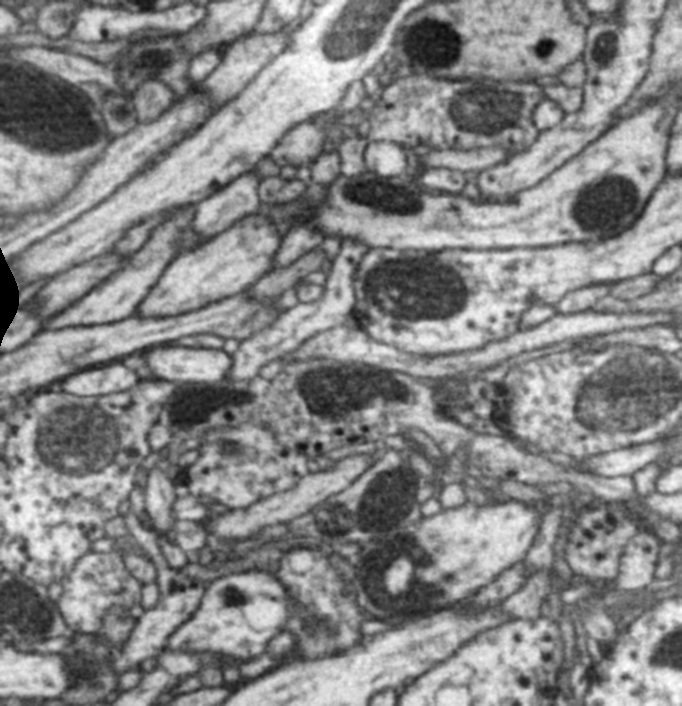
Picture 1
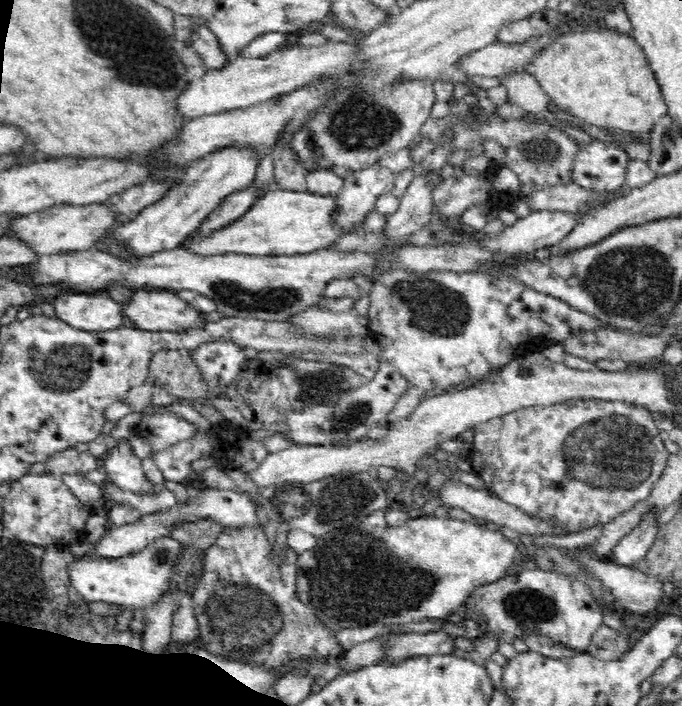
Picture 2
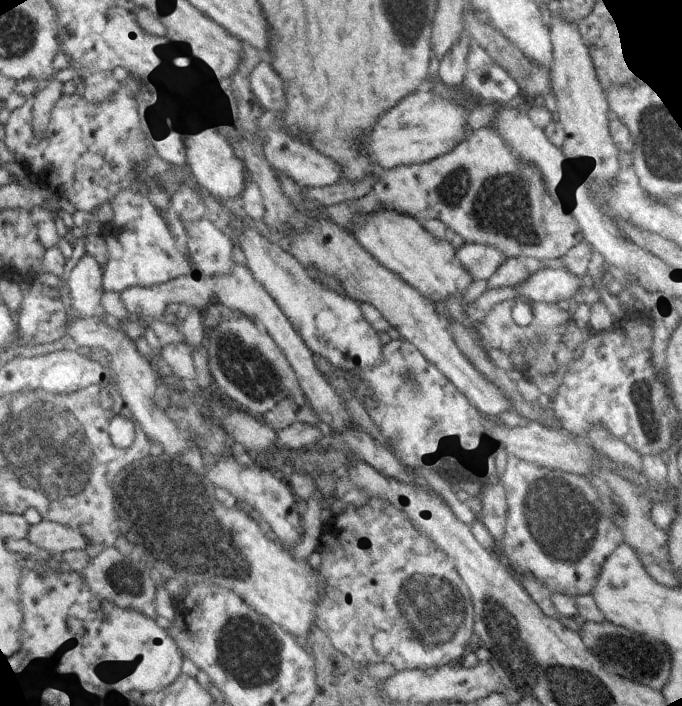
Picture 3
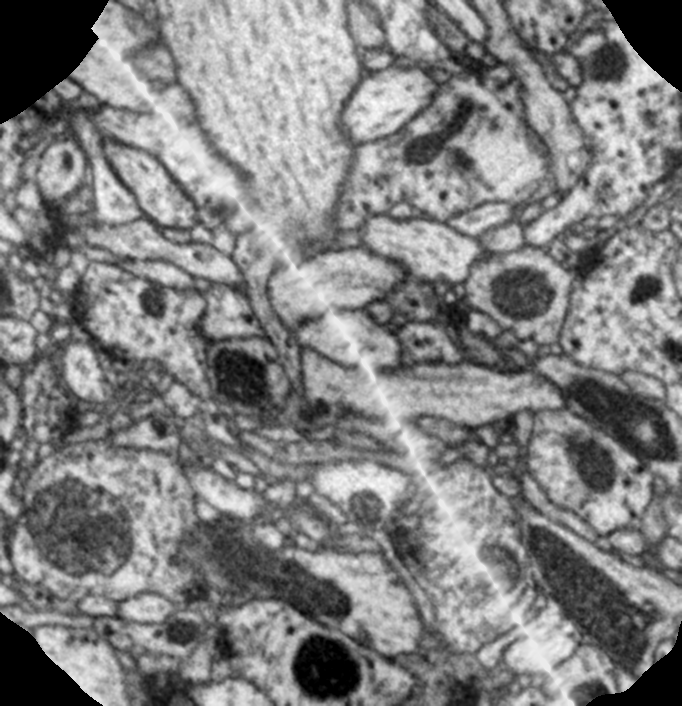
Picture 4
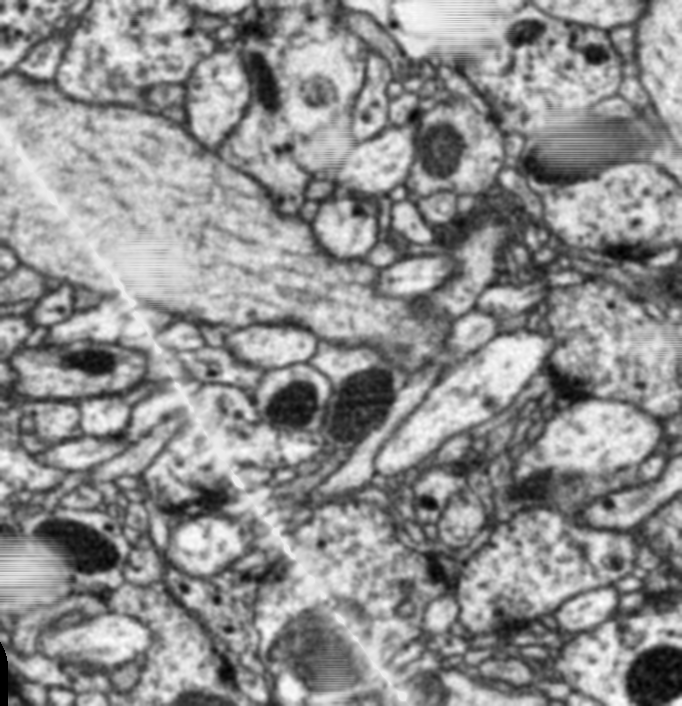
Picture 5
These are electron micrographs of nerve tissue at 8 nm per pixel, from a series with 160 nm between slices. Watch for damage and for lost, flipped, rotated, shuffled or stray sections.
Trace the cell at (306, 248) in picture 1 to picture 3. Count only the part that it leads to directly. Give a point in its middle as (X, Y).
(482, 263)

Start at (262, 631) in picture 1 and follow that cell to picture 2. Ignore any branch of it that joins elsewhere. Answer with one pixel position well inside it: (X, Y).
(140, 581)

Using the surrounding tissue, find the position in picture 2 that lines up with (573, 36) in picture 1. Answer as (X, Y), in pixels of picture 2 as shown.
(643, 105)

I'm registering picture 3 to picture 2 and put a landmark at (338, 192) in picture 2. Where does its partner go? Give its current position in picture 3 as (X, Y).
(435, 236)

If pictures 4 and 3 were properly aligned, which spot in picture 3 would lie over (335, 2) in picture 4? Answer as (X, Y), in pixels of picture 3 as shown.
(424, 18)

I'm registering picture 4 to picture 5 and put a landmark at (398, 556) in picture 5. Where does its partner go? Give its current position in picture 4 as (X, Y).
(187, 539)

